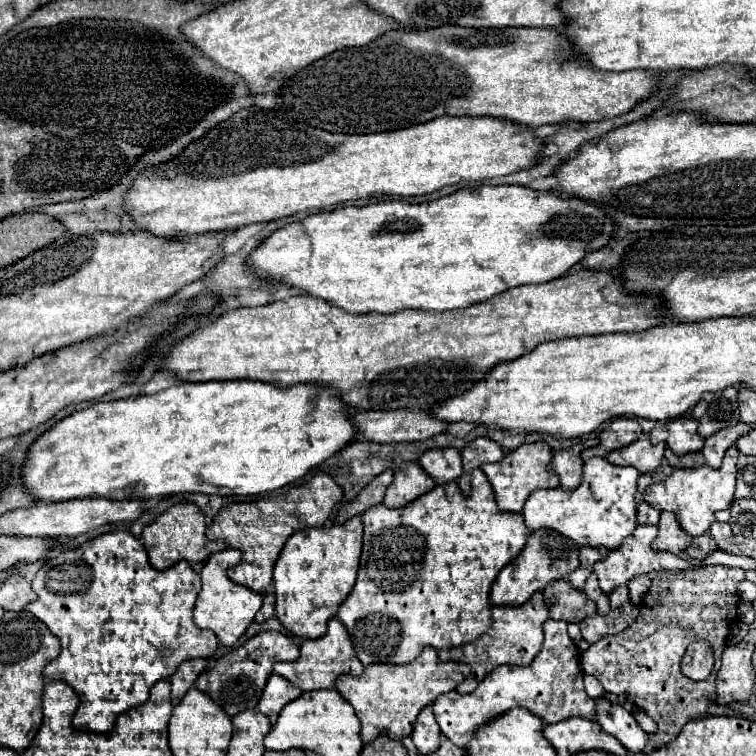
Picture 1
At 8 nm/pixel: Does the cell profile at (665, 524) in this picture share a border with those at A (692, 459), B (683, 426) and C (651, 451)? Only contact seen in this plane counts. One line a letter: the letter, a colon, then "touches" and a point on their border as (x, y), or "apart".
A: apart
B: apart
C: apart

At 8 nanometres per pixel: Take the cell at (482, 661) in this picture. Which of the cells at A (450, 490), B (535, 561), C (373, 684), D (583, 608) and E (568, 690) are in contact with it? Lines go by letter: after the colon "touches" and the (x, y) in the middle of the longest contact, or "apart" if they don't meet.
A: touches (472, 640)
B: touches (518, 604)
C: touches (456, 661)
D: touches (545, 604)
E: touches (507, 664)

